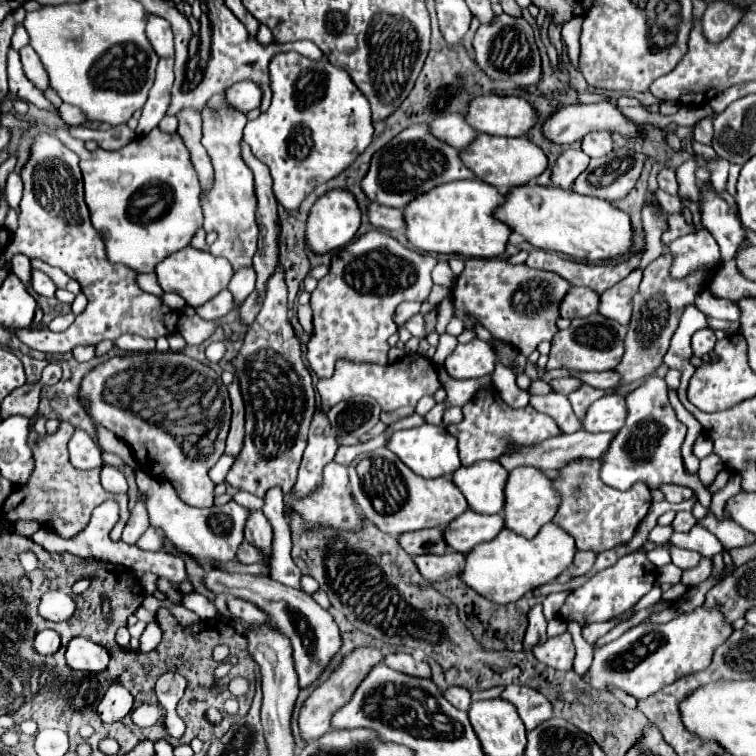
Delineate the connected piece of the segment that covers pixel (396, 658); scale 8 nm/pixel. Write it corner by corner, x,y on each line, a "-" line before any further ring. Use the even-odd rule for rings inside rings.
388,653
384,657
384,663
400,673
430,677
430,665
426,661
416,661
410,653

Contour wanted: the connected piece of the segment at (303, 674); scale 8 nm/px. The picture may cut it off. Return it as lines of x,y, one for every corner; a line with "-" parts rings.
210,569
206,573
206,587
215,594
214,603
220,615
231,619
226,601
232,597
248,599
252,603
258,603
260,609
266,609
280,627
284,627
284,633
292,641
294,649
294,663
296,673
300,677
300,687
310,685
318,679
318,675
324,671
324,667
330,663
330,657
340,649
342,639
340,631
332,619
332,615
322,609
308,593
300,589
286,587
270,577
256,577
256,575
244,575
244,573
228,573
220,569

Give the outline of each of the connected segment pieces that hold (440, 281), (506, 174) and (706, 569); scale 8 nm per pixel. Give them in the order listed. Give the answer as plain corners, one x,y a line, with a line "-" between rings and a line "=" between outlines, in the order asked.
440,259
436,263
436,267
432,269
432,279
434,279
436,285
444,285
444,287
452,287
454,285
456,277
454,277
452,269
448,267
448,261
446,259
=
480,135
480,139
476,139
476,143
472,143
472,147
462,149
464,163
468,163
468,167
472,167
474,175
484,181
494,185
496,189
508,193
514,187
526,185
532,179
536,179
540,173
544,173
548,169
548,155
534,145
528,137
492,137
492,135
=
704,557
698,567
686,569
686,571
682,573
682,581
680,581
680,583
686,585
686,587
696,587
696,585
700,585
702,581
706,581
706,579
710,577
710,571
712,571
712,559

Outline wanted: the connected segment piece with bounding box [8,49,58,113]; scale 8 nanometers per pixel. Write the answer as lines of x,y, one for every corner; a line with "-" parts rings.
10,49
8,53
8,85
10,85
10,93
26,99
28,103
36,105
38,109
46,109
46,111
54,111
58,113
58,109
44,97
44,91
38,89
26,75
22,69
22,61
18,57
18,53
14,49

